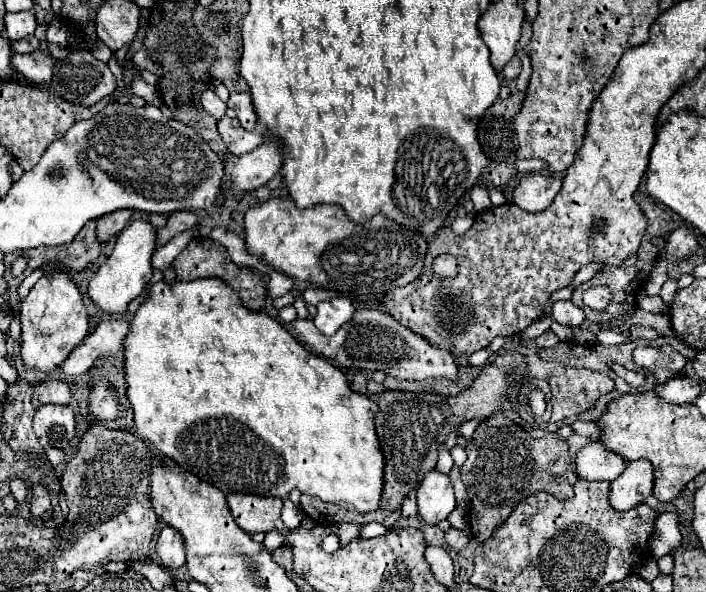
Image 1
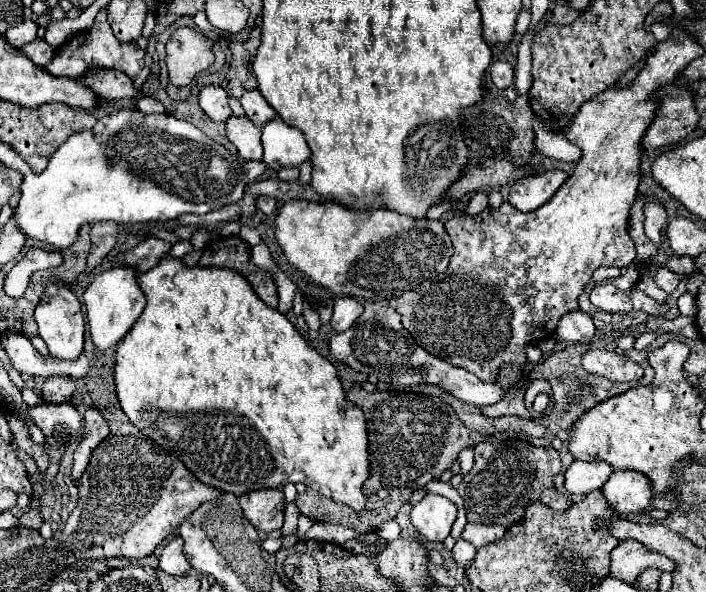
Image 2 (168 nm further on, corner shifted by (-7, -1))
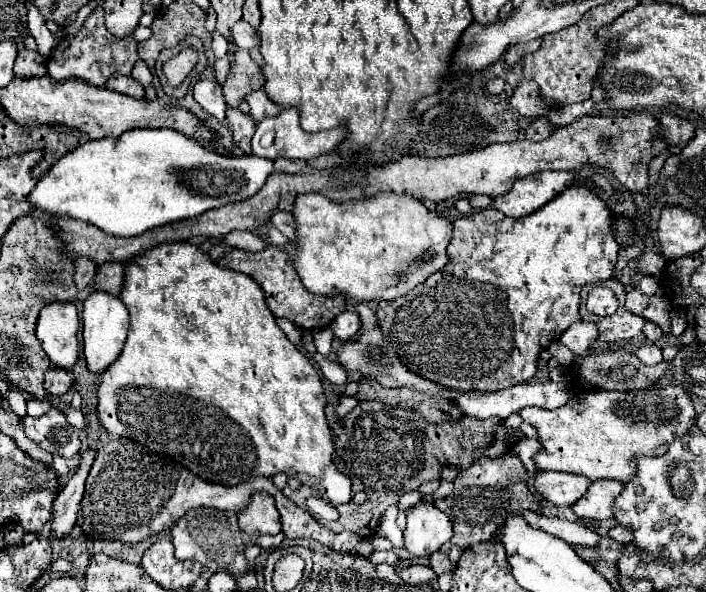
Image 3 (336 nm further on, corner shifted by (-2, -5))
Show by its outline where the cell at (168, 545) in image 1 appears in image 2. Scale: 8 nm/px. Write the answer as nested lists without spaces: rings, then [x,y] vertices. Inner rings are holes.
[[[179,535],[169,545],[165,545],[159,557],[159,569],[163,569],[169,575],[185,575],[191,569],[183,555],[183,539]]]

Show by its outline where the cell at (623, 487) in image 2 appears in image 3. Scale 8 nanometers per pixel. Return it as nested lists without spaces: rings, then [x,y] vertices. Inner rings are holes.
[[[594,481],[588,491],[572,505],[574,515],[592,521],[606,521],[612,517],[612,503],[622,491],[620,481]]]

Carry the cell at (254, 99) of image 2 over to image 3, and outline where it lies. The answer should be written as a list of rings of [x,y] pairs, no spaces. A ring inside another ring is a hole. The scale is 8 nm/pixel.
[[[264,89],[252,91],[246,99],[250,103],[250,115],[254,117],[254,121],[260,121],[264,117],[274,117],[280,113],[280,107],[276,103],[272,103],[272,99],[266,95]]]

